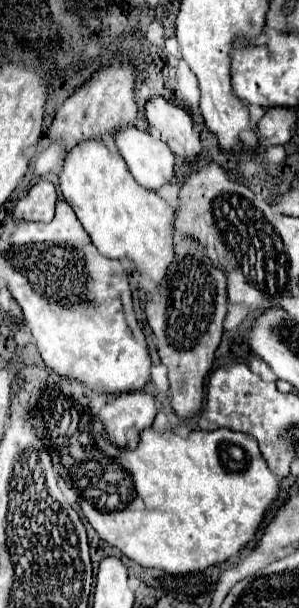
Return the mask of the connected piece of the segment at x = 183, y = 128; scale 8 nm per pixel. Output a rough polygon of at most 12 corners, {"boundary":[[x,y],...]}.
{"boundary":[[162,95],[146,101],[156,129],[178,157],[200,157],[192,117]]}

